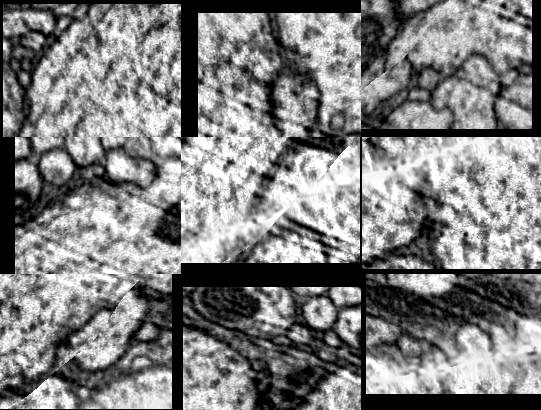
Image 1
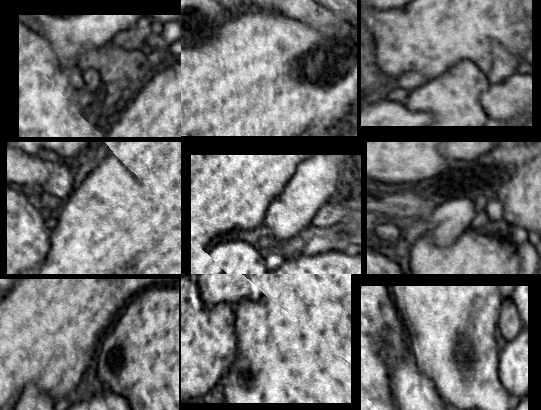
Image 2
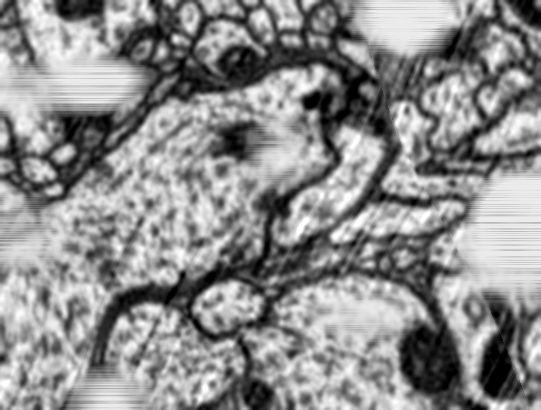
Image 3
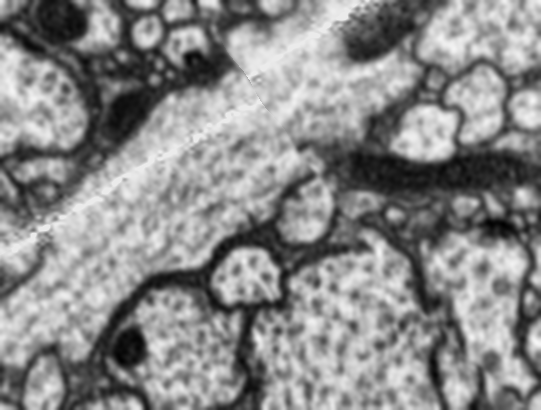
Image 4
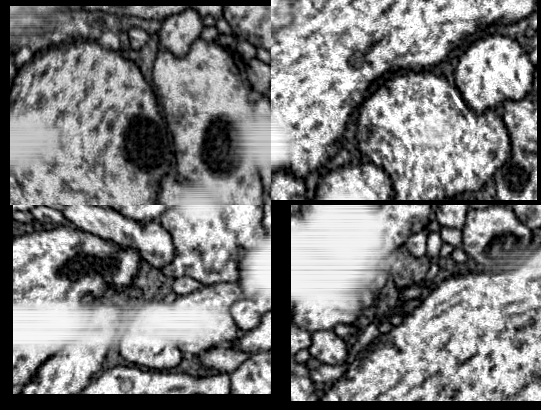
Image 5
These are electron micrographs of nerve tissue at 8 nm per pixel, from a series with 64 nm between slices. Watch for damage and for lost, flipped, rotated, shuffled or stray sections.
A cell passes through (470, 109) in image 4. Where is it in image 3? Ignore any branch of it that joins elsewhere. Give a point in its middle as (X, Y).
(453, 101)

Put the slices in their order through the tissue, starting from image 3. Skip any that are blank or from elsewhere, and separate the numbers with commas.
3, 5, 2, 1, 4

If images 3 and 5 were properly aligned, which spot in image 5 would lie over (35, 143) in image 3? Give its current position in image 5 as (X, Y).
(323, 316)

